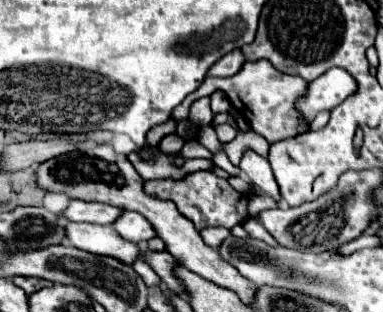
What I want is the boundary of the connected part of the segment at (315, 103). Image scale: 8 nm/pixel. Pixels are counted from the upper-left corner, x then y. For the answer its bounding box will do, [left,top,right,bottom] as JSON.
[297,68,357,122]

